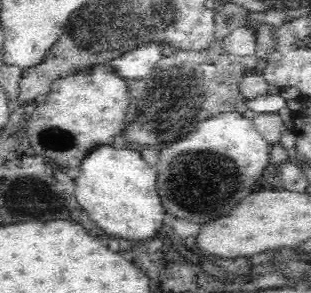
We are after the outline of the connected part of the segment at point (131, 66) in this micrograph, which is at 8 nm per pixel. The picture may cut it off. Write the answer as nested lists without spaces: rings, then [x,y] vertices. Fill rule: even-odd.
[[[149,43],[107,61],[105,66],[109,66],[113,74],[125,81],[138,80],[151,73],[161,58],[160,46]]]

